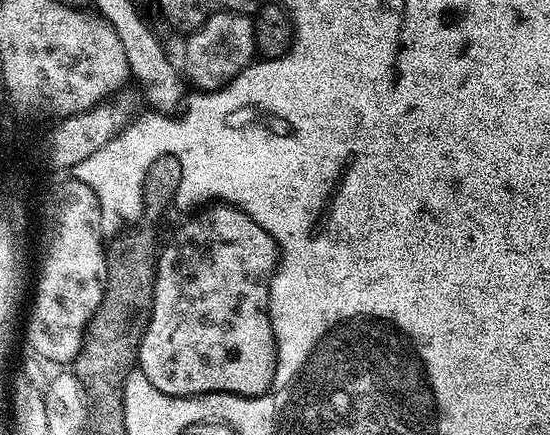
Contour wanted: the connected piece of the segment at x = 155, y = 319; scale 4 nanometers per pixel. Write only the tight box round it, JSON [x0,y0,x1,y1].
[137,204,279,398]

